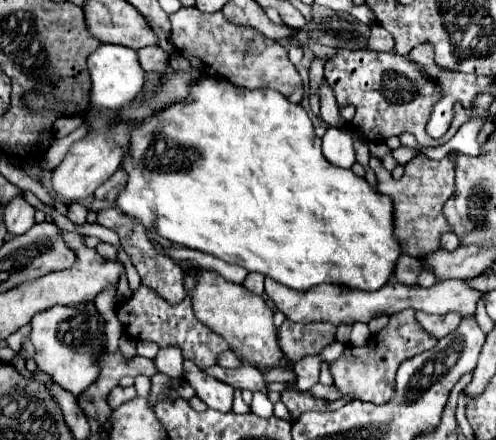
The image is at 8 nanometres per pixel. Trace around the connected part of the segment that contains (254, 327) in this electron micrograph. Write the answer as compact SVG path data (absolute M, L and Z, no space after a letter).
M202 269L198 273L198 285L192 291L192 303L196 317L214 333L218 333L242 361L254 367L290 369L288 359L284 359L280 351L280 343L276 343L278 329L274 325L274 311L260 295L250 293L244 285L228 283L216 273Z

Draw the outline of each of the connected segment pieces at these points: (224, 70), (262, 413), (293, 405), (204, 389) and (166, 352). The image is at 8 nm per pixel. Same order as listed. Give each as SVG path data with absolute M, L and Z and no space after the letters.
M182 7L170 15L170 23L170 39L178 53L190 61L192 69L198 69L210 77L224 77L234 85L246 89L276 89L290 103L302 101L302 77L290 63L286 47L282 47L278 41L260 35L260 31L256 31L254 27L236 27L236 23L228 23L222 11L200 13L196 7Z
M254 391L254 401L252 401L252 413L256 413L258 417L272 417L272 403L268 401L266 395L260 395L258 391Z
M290 381L282 391L282 403L290 409L292 417L300 417L304 411L328 411L328 399L318 399L310 391L298 391L296 381Z
M184 361L184 381L188 381L196 395L210 407L222 413L228 413L232 409L232 395L234 389L226 383L220 383L218 379L212 379L210 375L204 375L202 369L198 369L194 363Z
M166 347L166 349L160 349L158 355L154 357L154 365L156 365L156 371L160 373L166 373L170 377L180 377L182 379L182 353L178 347Z

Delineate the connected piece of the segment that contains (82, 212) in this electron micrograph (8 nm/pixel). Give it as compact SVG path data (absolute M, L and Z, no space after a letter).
M70 203L68 205L68 215L66 215L74 225L84 225L88 217L88 209L80 203Z

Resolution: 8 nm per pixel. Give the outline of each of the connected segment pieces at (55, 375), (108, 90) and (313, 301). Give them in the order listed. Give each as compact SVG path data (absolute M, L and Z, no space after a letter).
M54 305L46 311L40 311L32 317L30 325L32 325L32 335L30 335L30 341L32 345L36 347L36 363L38 363L38 369L40 371L46 371L48 375L52 375L52 379L66 391L70 391L74 397L78 397L90 383L96 381L98 377L98 367L94 365L96 357L98 357L98 351L96 351L96 345L94 341L84 341L84 343L76 343L76 345L66 345L62 339L60 339L60 323L64 321L70 321L78 315L80 311L76 307L68 307L68 305Z
M100 43L100 47L88 57L88 69L92 75L92 103L98 109L120 109L142 91L146 73L138 63L136 51L130 47Z
M274 279L264 281L266 293L268 297L276 303L276 307L286 315L286 319L294 321L294 323L312 323L312 321L326 321L332 325L352 325L356 321L368 323L374 315L380 313L396 313L402 309L424 309L426 313L450 313L450 311L458 311L462 317L472 315L476 311L476 301L480 297L480 291L474 291L466 285L466 281L460 279L448 279L448 281L438 281L434 283L430 289L418 287L418 285L402 285L398 281L388 281L382 289L378 291L360 291L360 289L352 289L352 287L336 287L336 285L320 285L320 287L312 287L312 291L288 291L288 287L280 287L280 283L276 283Z

